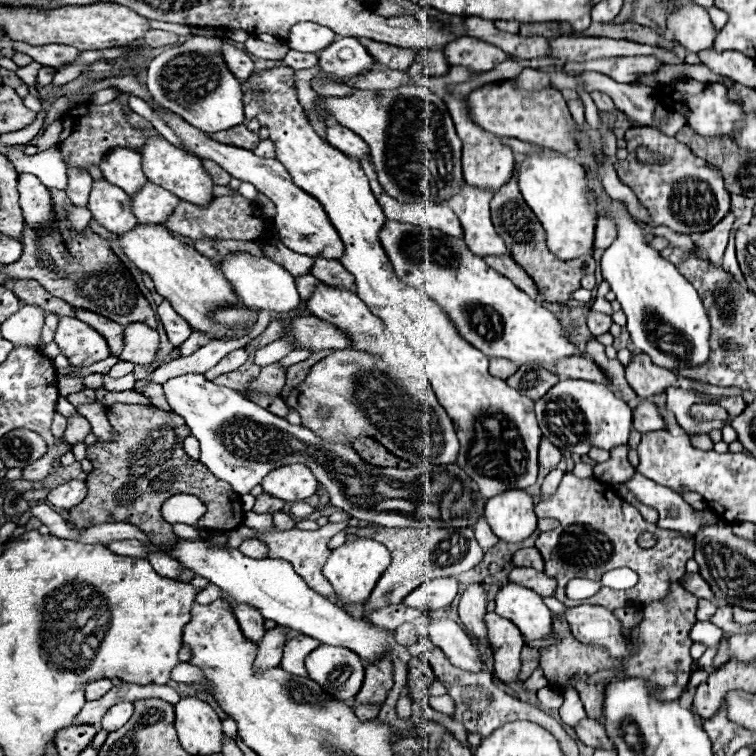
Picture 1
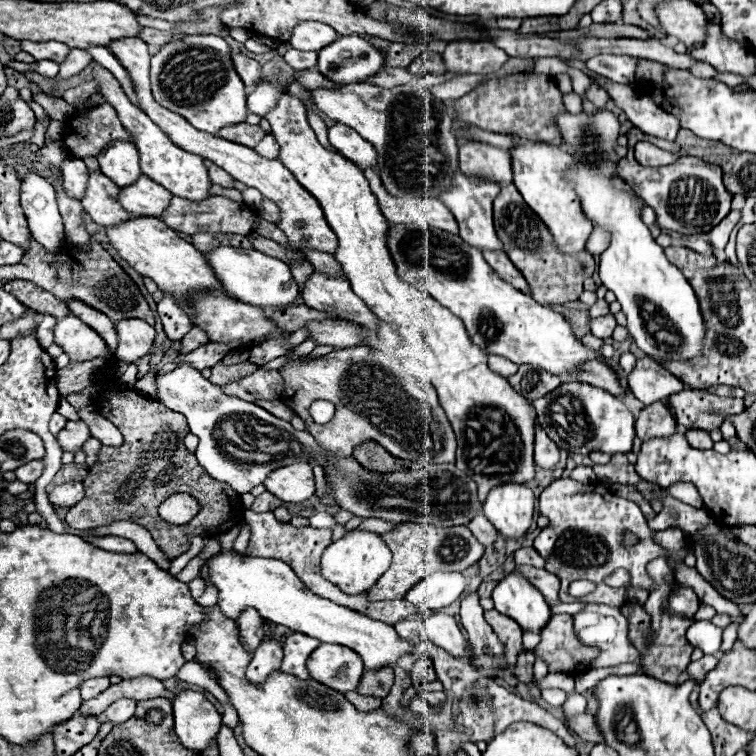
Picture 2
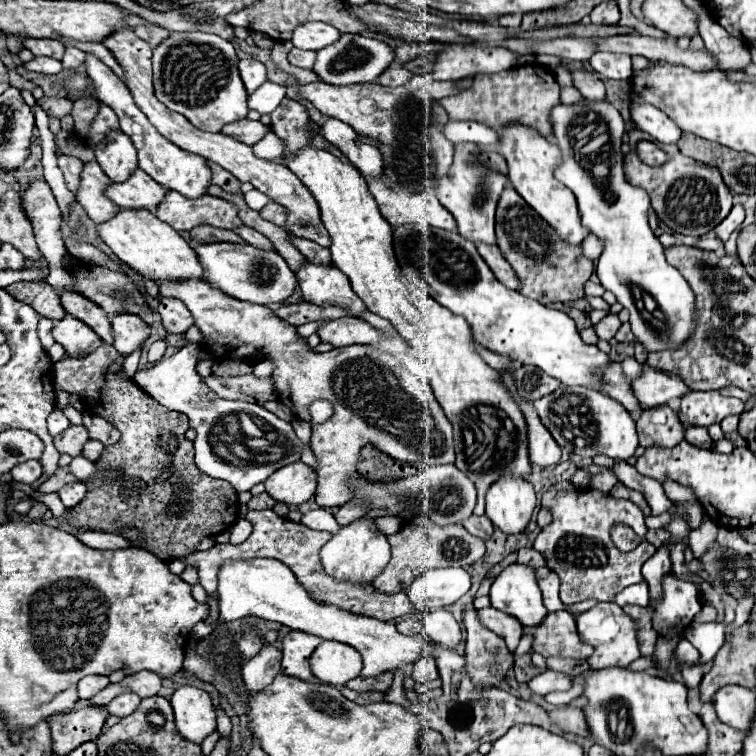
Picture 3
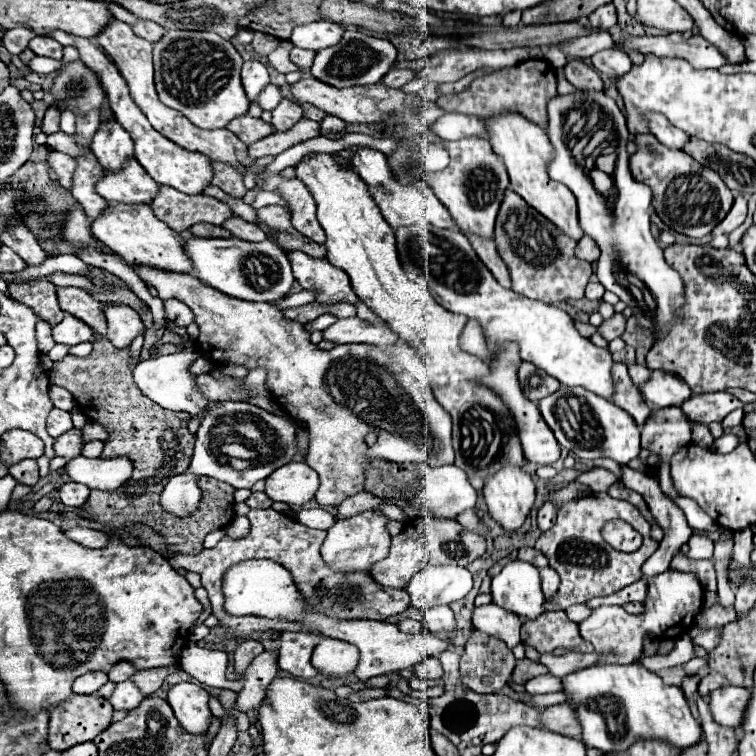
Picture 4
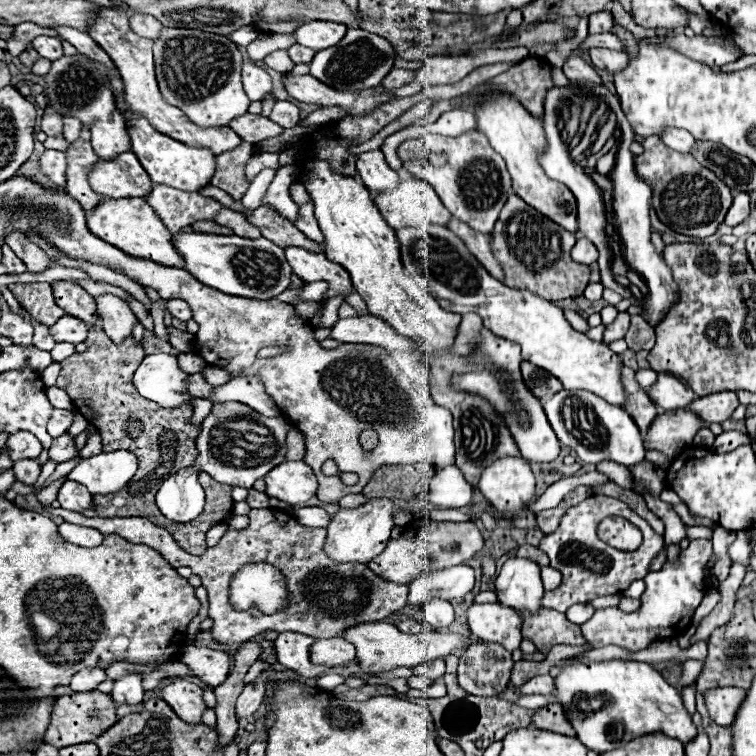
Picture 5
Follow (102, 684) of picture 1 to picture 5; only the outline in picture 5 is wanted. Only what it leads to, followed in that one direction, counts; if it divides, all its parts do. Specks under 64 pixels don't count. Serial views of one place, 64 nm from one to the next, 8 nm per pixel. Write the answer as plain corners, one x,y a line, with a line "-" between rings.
84,668
70,678
70,688
74,692
86,692
90,688
98,688
98,684
104,680
106,672
102,668

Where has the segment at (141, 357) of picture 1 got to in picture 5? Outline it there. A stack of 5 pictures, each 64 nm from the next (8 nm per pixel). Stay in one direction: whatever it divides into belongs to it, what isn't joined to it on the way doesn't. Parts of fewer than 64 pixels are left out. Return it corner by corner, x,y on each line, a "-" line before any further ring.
100,294
96,296
96,312
100,326
104,332
114,340
124,340
126,336
132,334
132,326
136,322
136,316
128,308
128,304
114,296
114,294

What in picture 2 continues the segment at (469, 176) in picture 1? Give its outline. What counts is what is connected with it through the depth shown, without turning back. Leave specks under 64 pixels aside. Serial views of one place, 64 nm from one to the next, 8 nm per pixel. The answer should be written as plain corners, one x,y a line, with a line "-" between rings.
460,140
460,168
468,176
486,176
498,184
512,182
510,154
504,148
488,146
474,140

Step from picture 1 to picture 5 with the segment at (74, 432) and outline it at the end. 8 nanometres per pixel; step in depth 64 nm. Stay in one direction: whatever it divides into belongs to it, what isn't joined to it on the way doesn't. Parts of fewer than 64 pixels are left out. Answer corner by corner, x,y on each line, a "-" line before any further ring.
60,436
58,440
52,440
52,446
48,450
48,460
54,462
66,462
70,458
78,456
76,448
74,448
74,438
72,436

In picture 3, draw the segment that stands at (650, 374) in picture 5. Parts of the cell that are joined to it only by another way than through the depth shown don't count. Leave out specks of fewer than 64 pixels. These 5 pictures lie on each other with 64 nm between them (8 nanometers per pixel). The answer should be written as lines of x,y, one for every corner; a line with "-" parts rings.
626,358
622,362
622,366
624,366
624,372
626,372
628,380
636,380
642,374
642,364
638,364
634,358

